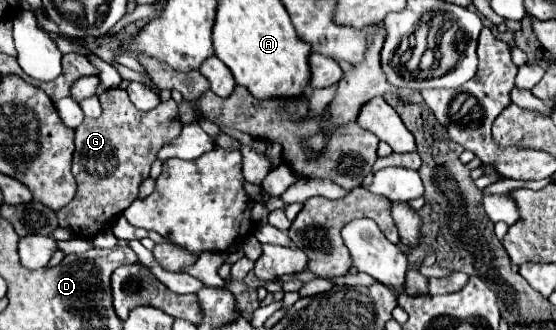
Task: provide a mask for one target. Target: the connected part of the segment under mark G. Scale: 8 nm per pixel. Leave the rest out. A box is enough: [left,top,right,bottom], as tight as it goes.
[57,88,181,238]

